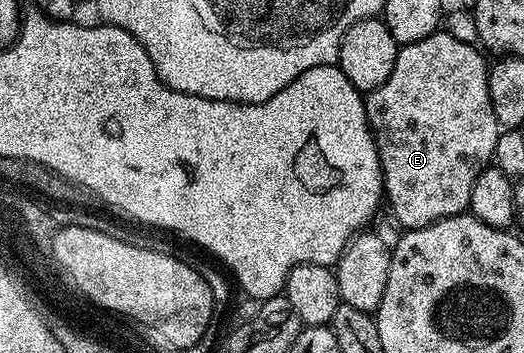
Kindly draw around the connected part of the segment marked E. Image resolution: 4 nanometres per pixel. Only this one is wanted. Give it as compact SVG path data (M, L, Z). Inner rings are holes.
M438 29L422 41L403 44L396 52L394 69L390 73L390 77L386 77L386 81L382 85L367 92L364 108L366 109L368 125L372 128L372 136L378 149L380 168L384 174L384 199L386 200L386 207L392 210L393 217L401 223L401 228L413 231L419 227L437 223L439 219L465 214L470 205L470 193L474 193L474 181L484 171L484 168L492 163L494 145L498 145L498 137L502 128L494 117L494 105L490 101L490 85L488 84L490 63L484 58L486 58L485 52L479 46L466 41L458 41L458 37L450 37L447 31Z

